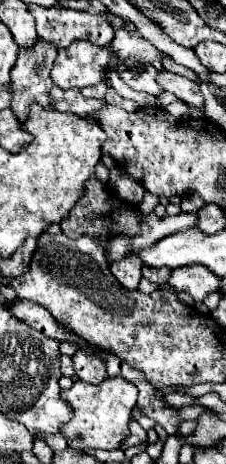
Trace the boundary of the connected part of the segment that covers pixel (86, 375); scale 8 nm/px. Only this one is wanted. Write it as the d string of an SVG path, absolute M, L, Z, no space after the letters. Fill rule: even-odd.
M78 350L78 352L72 356L72 362L74 362L76 376L78 376L80 380L84 380L84 382L100 384L104 378L108 378L104 362L102 362L98 356L94 356L94 354L86 354L84 350Z

